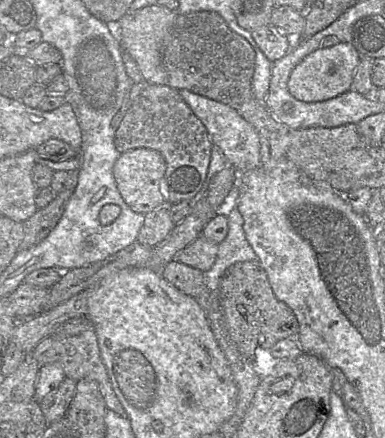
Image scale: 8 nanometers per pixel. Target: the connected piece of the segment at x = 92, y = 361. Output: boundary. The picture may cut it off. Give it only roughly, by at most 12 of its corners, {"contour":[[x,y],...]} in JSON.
{"contour":[[94,328],[50,335],[32,355],[40,367],[60,363],[76,382],[96,381],[106,407],[126,412],[113,391]]}

